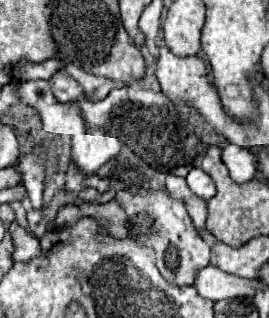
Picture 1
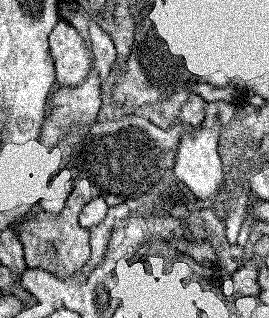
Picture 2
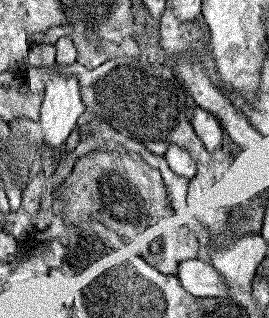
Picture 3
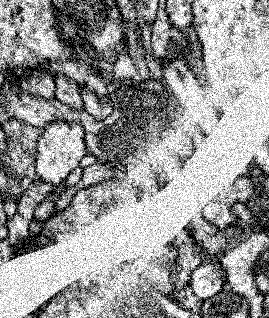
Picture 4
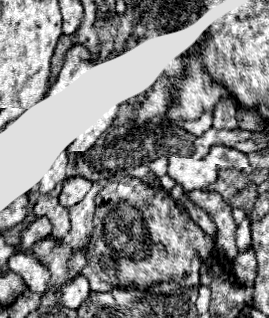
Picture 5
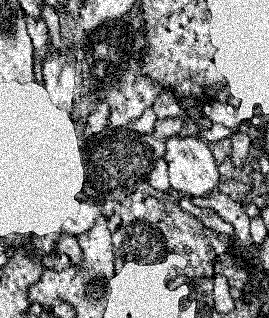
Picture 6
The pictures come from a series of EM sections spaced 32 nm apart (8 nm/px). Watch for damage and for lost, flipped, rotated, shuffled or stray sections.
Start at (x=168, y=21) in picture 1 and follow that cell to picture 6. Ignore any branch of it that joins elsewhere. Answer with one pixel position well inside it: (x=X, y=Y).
(x=36, y=28)

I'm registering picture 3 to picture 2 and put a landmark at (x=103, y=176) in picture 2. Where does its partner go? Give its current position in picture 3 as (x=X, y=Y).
(x=164, y=121)

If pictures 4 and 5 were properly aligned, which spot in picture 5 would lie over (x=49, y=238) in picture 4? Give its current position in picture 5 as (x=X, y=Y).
(x=202, y=252)

